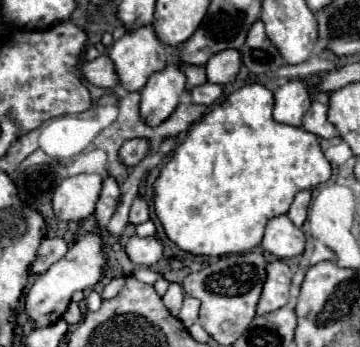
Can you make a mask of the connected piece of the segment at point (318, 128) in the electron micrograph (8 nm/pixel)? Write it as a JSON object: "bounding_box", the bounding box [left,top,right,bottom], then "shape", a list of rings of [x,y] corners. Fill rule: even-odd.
{"bounding_box":[304,102,338,138],"shape":[[[312,102],[310,110],[304,116],[304,128],[320,138],[338,136],[336,126],[328,122],[328,106],[322,102]]]}

